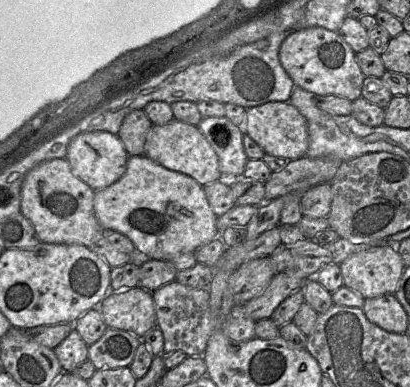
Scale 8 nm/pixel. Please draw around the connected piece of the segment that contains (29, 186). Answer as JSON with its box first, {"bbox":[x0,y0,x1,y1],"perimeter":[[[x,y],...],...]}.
{"bbox":[22,159,103,247],"perimeter":[[[53,159],[32,169],[22,186],[22,215],[34,226],[42,243],[92,247],[103,238],[94,210],[95,191],[76,177],[65,159]]]}

